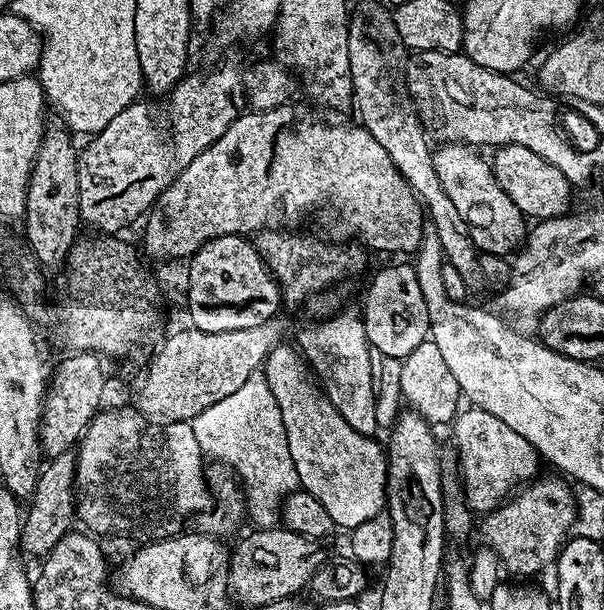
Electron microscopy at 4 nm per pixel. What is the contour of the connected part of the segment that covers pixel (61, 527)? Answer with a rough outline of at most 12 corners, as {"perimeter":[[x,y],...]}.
{"perimeter":[[77,453],[49,459],[21,551],[49,556],[76,518]]}

